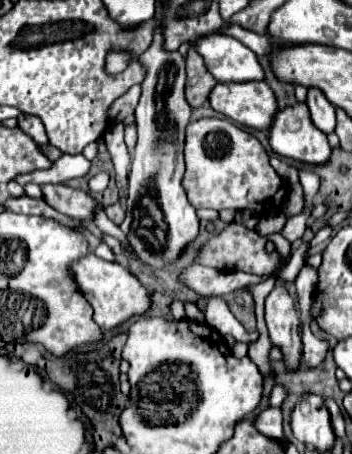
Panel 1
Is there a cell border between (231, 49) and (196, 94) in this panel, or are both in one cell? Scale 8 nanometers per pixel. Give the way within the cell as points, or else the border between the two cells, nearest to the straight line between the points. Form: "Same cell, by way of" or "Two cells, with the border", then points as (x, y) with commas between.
Two cells, with the border (193, 46), (195, 47), (197, 54), (201, 56), (202, 61), (204, 62), (204, 67), (210, 72), (210, 75), (214, 76), (216, 82)

